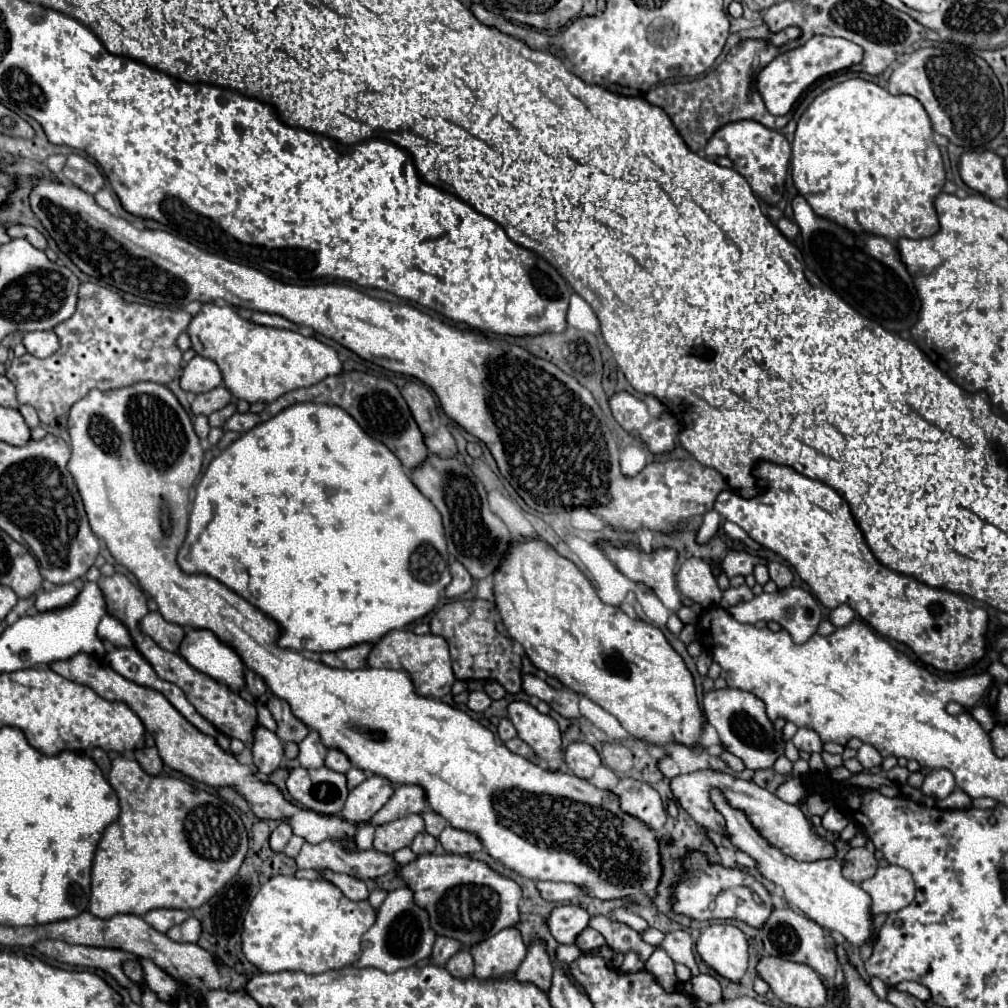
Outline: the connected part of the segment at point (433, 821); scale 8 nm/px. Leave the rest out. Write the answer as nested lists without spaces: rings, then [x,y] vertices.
[[[426,809],[426,811],[422,813],[422,817],[424,817],[424,821],[426,821],[426,831],[428,831],[430,835],[434,835],[434,837],[438,837],[438,835],[442,833],[442,829],[448,825],[448,821],[446,821],[442,815],[434,813],[432,809]]]

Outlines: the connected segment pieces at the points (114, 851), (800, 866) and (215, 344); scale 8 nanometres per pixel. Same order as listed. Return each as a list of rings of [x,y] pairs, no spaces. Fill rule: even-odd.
[[[116,757],[108,773],[108,783],[118,795],[120,817],[106,827],[92,863],[92,897],[90,913],[100,919],[110,919],[118,913],[144,915],[152,909],[196,909],[214,897],[240,869],[248,837],[242,819],[230,803],[200,789],[192,789],[182,779],[148,777],[138,761]]]
[[[714,791],[714,795],[710,795],[710,797],[714,799],[714,805],[726,819],[730,841],[740,851],[744,851],[756,859],[758,871],[762,871],[762,875],[766,879],[770,879],[772,883],[776,883],[784,889],[784,897],[790,905],[800,907],[822,929],[838,931],[854,947],[860,947],[872,939],[872,927],[874,927],[872,925],[874,915],[870,911],[872,899],[866,891],[862,891],[860,885],[842,877],[840,861],[818,859],[818,861],[808,863],[808,861],[790,859],[788,855],[782,855],[778,849],[770,847],[770,843],[766,843],[766,839],[762,839],[762,835],[758,835],[758,831],[754,831],[752,823],[746,819],[746,815],[742,815],[742,811],[734,811],[726,803],[726,799],[722,799],[722,795],[718,795],[718,791]]]
[[[202,305],[202,311],[188,325],[188,335],[194,343],[192,349],[220,367],[226,389],[236,399],[248,403],[272,403],[288,391],[310,387],[342,371],[342,361],[330,345],[316,337],[304,337],[298,331],[254,325],[244,321],[236,309],[228,305]]]

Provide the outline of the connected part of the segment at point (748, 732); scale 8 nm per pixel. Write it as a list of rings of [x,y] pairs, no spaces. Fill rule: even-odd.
[[[732,687],[712,689],[710,693],[704,695],[702,707],[708,717],[708,723],[716,727],[726,751],[740,757],[748,769],[768,769],[780,755],[784,755],[782,733],[772,727],[772,721],[766,717],[764,703],[758,697],[750,695],[748,691]]]

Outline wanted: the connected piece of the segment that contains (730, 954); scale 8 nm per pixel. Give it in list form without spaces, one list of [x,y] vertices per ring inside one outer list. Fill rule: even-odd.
[[[716,923],[702,931],[696,949],[704,963],[730,981],[740,981],[748,967],[748,939],[728,923]]]

